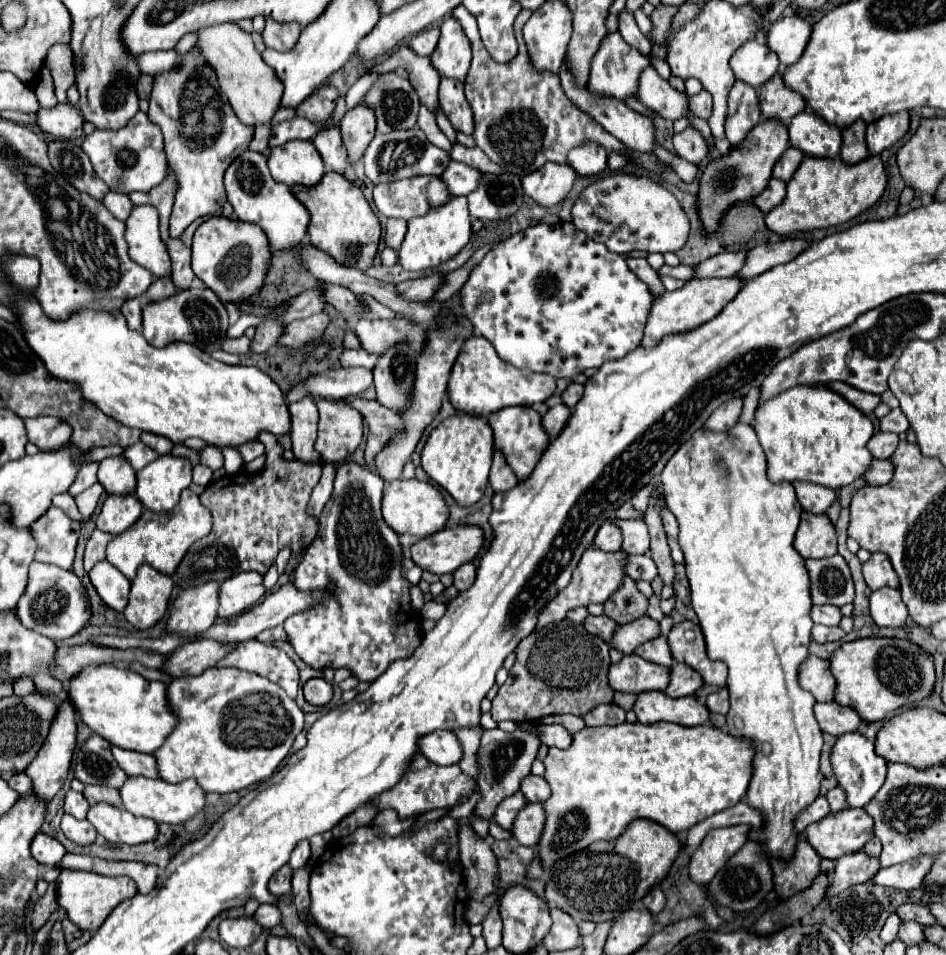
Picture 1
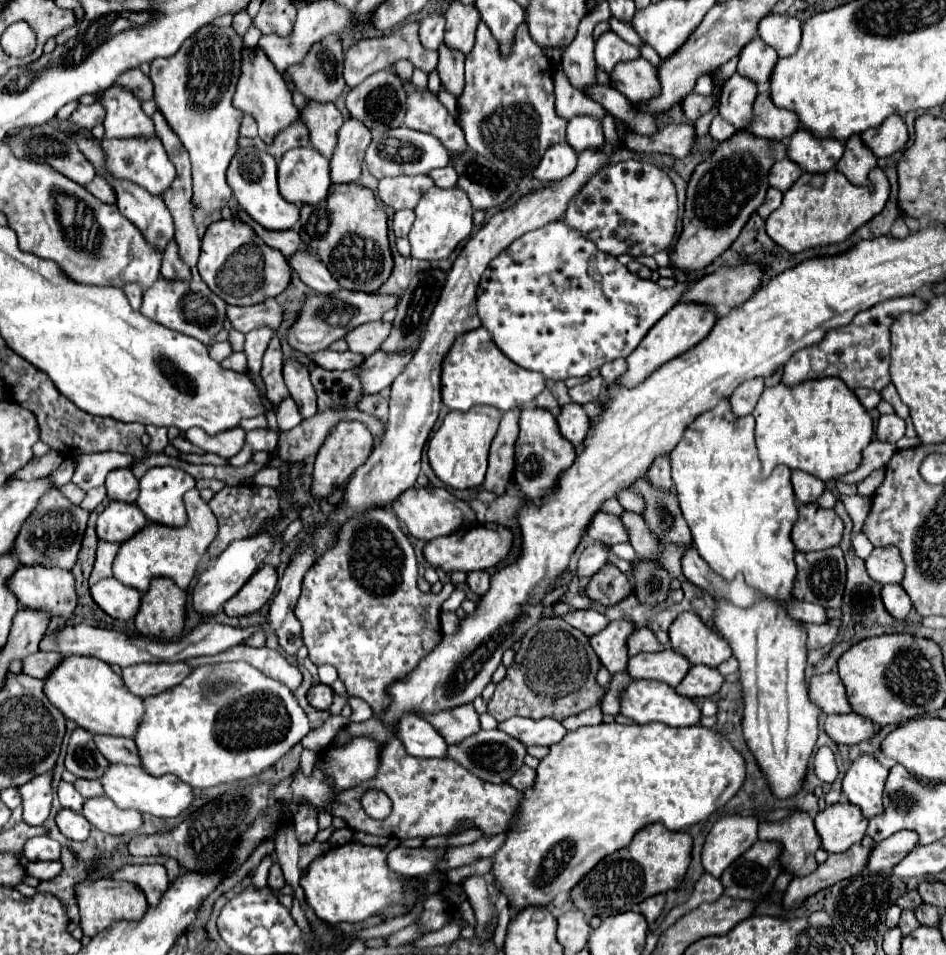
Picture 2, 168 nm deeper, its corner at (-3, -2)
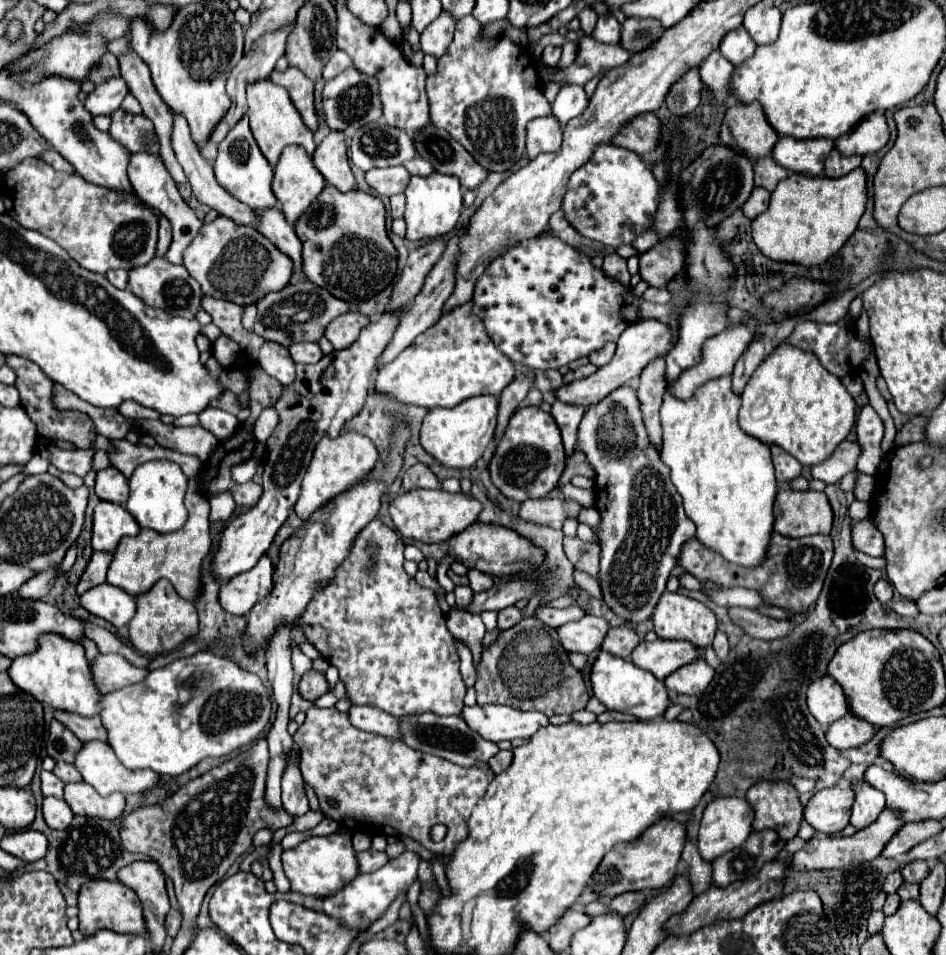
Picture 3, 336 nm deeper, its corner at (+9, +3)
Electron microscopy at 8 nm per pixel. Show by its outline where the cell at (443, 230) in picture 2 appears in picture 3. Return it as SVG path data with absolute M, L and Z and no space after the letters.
M432 171L428 177L414 175L406 187L406 237L408 239L424 239L424 237L442 237L450 233L462 211L462 187L458 177L444 175Z

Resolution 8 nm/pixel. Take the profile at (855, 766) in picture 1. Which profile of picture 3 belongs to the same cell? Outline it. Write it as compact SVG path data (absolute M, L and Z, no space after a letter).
M854 783L854 793L856 793L856 801L852 807L852 819L850 823L860 831L866 829L870 823L874 823L878 819L878 815L884 811L886 807L886 799L884 793L862 783Z

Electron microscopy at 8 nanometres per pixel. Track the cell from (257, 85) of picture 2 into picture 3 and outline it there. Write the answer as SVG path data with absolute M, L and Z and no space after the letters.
M262 79L248 89L248 117L250 117L250 129L254 133L254 139L262 151L262 155L268 159L268 163L274 167L280 159L280 153L288 145L302 147L310 157L314 155L316 143L314 133L306 129L302 117L298 117L294 105L290 105L290 95L280 85L270 83L268 79Z

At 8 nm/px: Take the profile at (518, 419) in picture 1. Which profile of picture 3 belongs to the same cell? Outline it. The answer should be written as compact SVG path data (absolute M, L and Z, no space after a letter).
M524 407L518 409L498 443L498 449L488 465L492 483L512 501L526 501L526 499L542 499L552 489L556 489L558 479L564 471L564 447L560 439L560 429L554 417L540 407Z

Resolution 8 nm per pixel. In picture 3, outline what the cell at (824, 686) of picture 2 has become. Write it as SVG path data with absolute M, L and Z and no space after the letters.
M828 675L808 687L808 709L822 727L828 727L850 713L842 687Z

